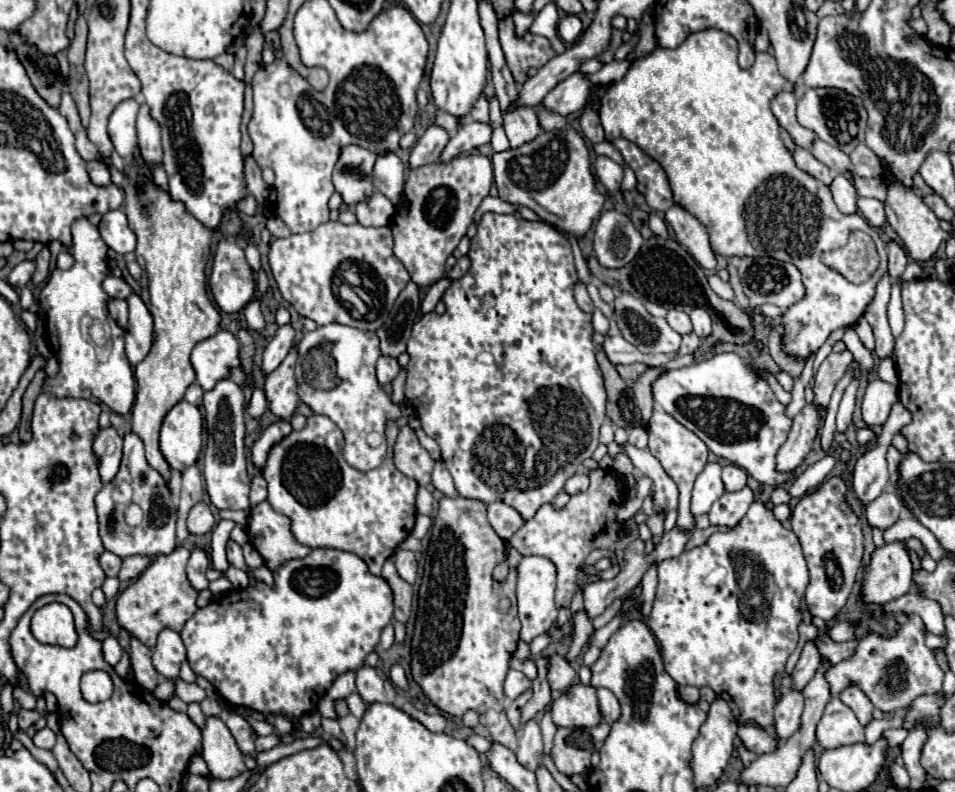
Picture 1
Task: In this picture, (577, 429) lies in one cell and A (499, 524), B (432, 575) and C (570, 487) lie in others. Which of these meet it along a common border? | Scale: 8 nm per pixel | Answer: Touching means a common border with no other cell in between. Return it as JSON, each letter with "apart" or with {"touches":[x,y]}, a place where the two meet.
{"A":{"touches":[510,506]},"B":{"touches":[472,498]},"C":{"touches":[568,477]}}

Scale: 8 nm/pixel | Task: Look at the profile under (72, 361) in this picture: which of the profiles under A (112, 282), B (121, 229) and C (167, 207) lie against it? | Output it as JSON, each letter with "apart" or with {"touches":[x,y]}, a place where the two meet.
{"A":{"touches":[103,288]},"B":{"touches":[102,237]},"C":{"touches":[134,391]}}

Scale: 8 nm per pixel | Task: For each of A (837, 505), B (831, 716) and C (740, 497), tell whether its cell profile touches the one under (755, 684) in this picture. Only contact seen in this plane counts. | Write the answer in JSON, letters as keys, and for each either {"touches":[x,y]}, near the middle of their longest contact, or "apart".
{"A":{"touches":[804,560]},"B":"apart","C":{"touches":[744,515]}}

